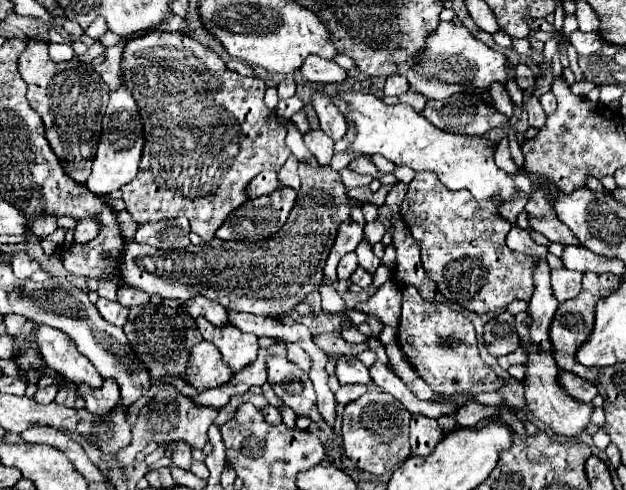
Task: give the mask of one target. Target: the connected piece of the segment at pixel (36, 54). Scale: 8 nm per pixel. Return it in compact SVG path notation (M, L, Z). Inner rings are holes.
M31 37L27 41L27 47L19 57L19 73L29 87L29 105L43 119L47 143L53 147L53 153L59 157L65 173L73 181L83 185L91 173L93 157L99 145L101 117L105 113L105 105L109 99L109 87L93 71L91 65L83 65L79 61L51 61L47 53L47 43L39 37Z

